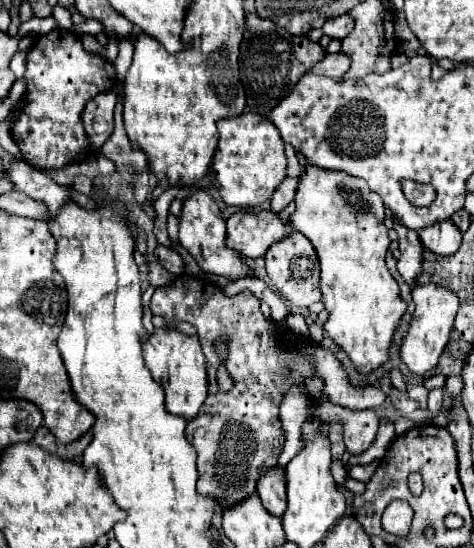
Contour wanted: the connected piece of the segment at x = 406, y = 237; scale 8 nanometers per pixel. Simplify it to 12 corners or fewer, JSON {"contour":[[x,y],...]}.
{"contour":[[394,223],[400,243],[398,271],[410,285],[422,271],[418,233]]}

